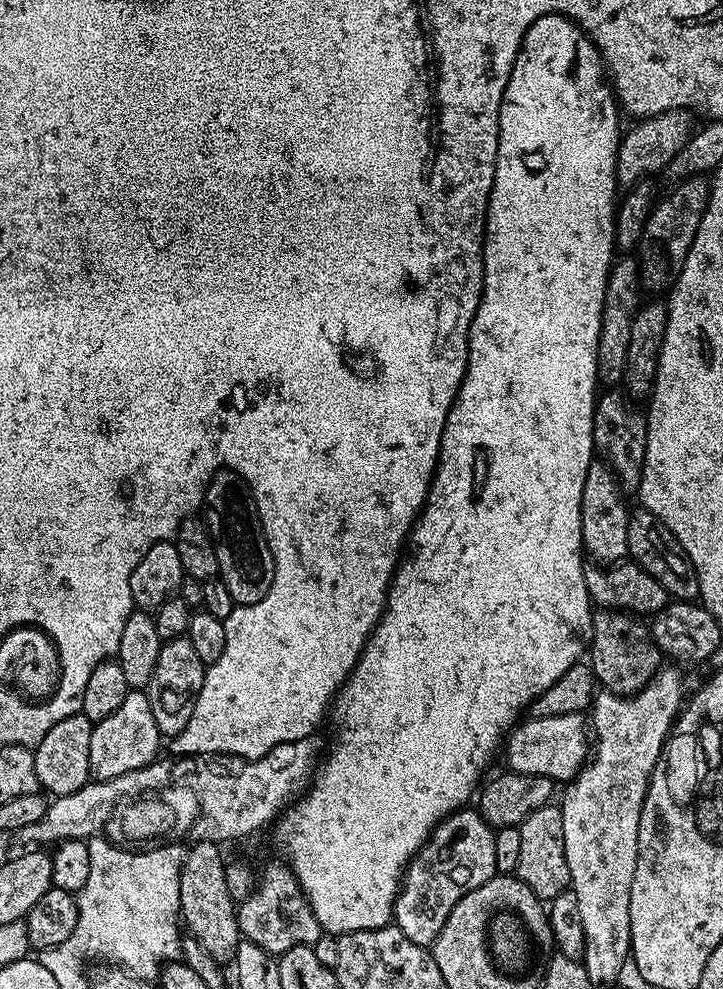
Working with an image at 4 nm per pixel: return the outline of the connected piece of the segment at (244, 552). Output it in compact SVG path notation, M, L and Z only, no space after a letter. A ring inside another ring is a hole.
M217 472L204 493L204 504L208 508L208 531L216 544L219 579L223 580L226 590L230 590L230 598L234 598L238 606L262 602L274 582L274 558L247 482L234 472Z

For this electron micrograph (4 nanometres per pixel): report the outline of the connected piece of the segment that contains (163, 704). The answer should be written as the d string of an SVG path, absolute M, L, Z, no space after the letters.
M187 638L166 640L161 643L158 654L158 666L154 668L152 681L147 686L150 710L154 714L154 722L158 726L161 737L183 737L187 733L194 714L194 706L198 694L204 685L206 666L194 646L190 646Z

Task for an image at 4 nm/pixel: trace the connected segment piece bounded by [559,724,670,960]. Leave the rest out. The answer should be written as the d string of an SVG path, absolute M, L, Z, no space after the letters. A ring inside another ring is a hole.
M660 724L660 728L620 728L620 736L612 736L612 728L608 728L608 736L598 738L596 764L589 763L576 776L580 784L572 780L567 785L564 804L559 805L570 891L578 902L580 921L588 924L583 956L608 956L608 960L616 960L616 956L624 958L629 955L630 950L624 947L624 940L632 943L630 886L636 869L640 812L644 808L644 796L650 790L650 781L654 776L652 771L658 768L656 755L659 752L661 755L665 749L669 734L670 728L664 724Z

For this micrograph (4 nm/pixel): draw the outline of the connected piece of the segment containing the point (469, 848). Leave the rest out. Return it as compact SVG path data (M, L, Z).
M468 811L453 812L433 830L428 843L418 853L418 878L407 883L398 897L399 907L404 907L404 916L408 919L399 921L398 927L410 942L431 946L442 926L446 926L446 918L450 918L450 910L454 910L456 903L470 890L497 875L493 829L480 817L479 811Z

